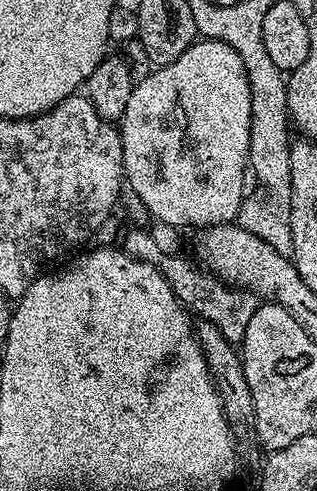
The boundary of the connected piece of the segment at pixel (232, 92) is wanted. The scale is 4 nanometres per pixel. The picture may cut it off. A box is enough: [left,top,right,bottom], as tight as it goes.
[119,39,251,227]

